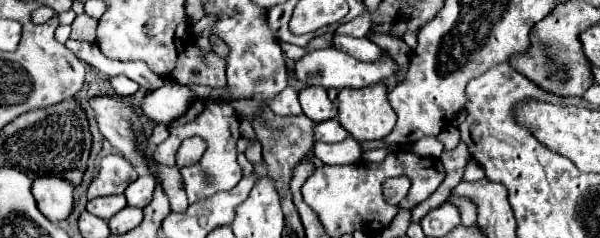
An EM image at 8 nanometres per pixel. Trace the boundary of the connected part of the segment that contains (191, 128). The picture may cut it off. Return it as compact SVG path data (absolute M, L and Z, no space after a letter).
M196 99L190 109L174 119L170 125L168 125L168 139L162 141L156 149L154 149L154 159L158 159L158 163L164 163L164 165L176 165L176 151L178 147L182 145L184 139L188 137L200 137L206 141L206 151L202 155L202 159L194 165L186 165L180 169L182 177L184 177L184 189L186 189L186 195L188 195L188 203L196 203L204 197L212 197L214 193L220 193L220 191L230 191L236 187L236 183L242 179L242 169L236 161L236 141L240 139L240 131L238 131L238 117L236 113L232 111L232 107L226 103L226 101L216 101L216 99Z

